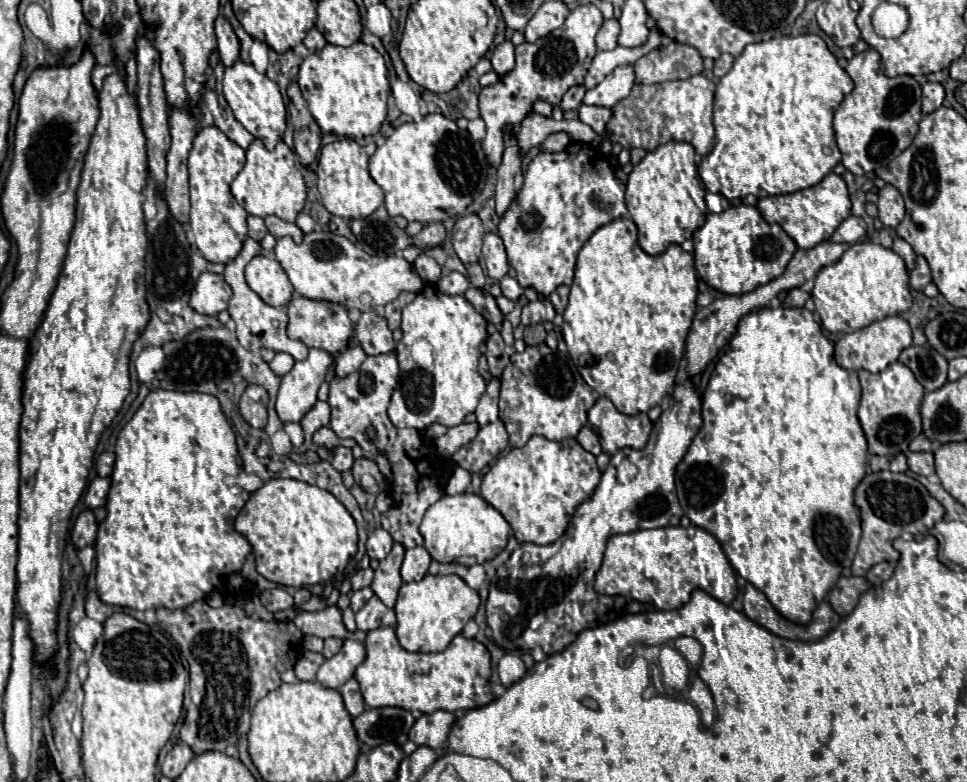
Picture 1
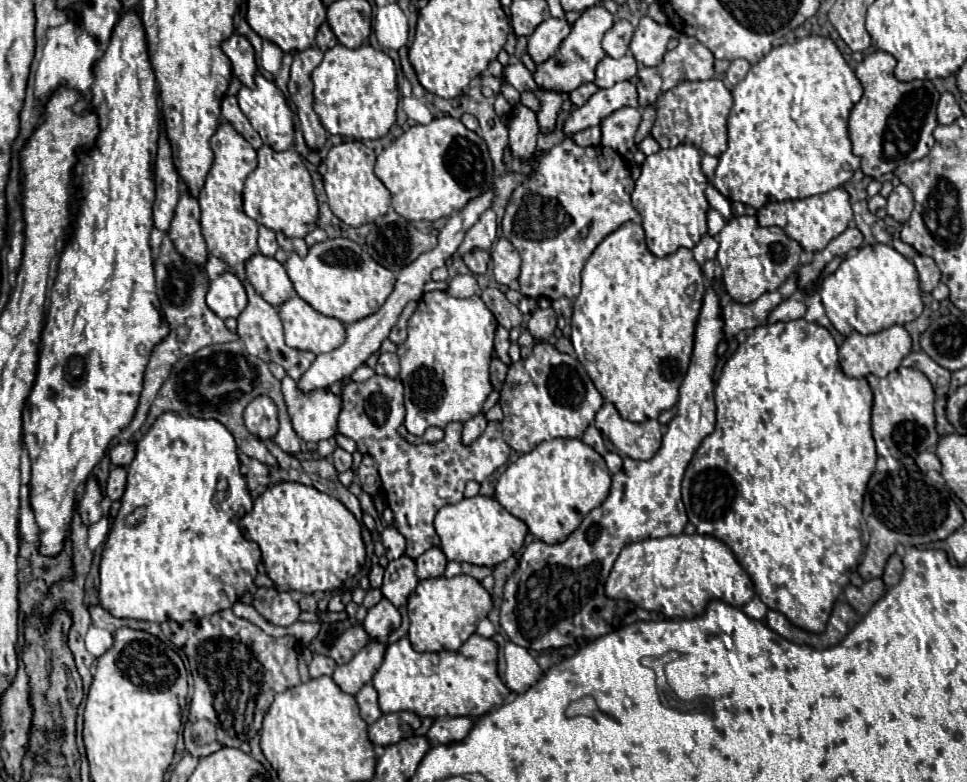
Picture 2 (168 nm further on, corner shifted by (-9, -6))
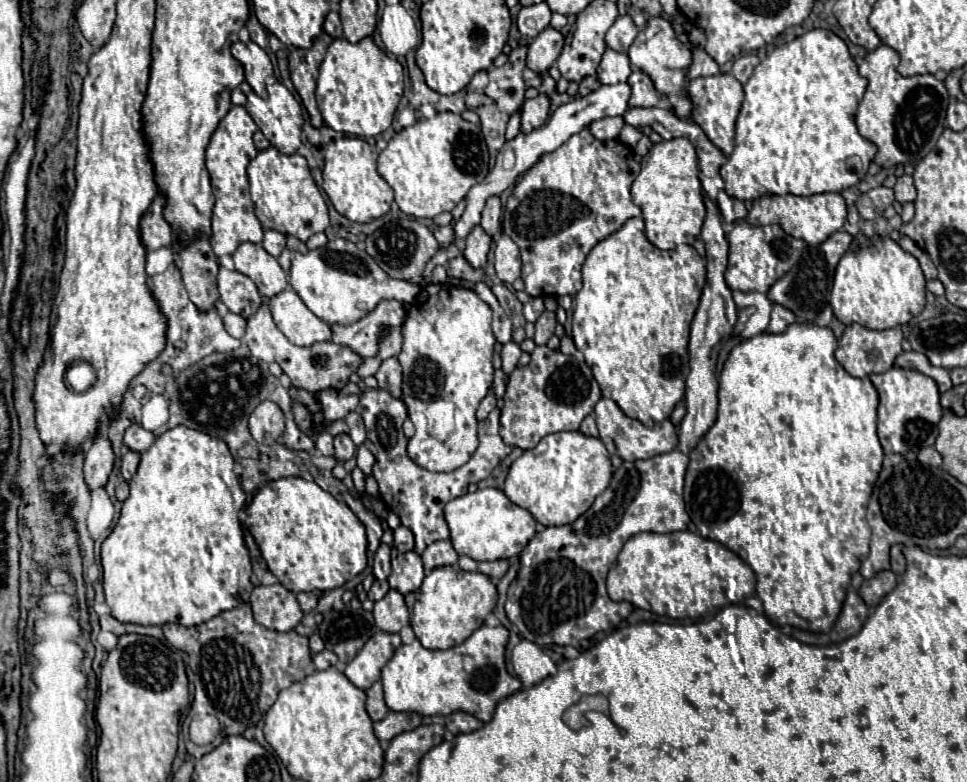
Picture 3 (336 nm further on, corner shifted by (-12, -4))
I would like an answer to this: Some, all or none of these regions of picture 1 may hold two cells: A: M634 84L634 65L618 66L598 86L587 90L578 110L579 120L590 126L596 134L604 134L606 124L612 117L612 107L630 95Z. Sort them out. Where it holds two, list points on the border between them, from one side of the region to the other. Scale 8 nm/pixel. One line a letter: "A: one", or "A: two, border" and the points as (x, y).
A: two, border (582, 103), (597, 105), (611, 108)

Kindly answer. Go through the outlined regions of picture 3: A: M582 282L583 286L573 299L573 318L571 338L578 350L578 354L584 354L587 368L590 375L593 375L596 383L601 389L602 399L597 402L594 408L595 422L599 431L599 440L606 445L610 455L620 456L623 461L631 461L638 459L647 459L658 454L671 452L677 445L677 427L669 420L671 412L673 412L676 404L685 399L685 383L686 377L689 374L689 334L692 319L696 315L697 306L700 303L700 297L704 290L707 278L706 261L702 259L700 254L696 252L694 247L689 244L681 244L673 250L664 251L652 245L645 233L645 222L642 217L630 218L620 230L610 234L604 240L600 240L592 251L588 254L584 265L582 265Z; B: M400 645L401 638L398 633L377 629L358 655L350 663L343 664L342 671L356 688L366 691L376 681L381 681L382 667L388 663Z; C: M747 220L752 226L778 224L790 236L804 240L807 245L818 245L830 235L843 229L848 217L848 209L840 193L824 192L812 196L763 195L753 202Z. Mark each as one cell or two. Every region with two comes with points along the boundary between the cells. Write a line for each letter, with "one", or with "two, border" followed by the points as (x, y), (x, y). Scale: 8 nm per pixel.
A: two, border (603, 397), (609, 397), (629, 417), (638, 419), (648, 426), (664, 418), (668, 419)
B: one
C: one

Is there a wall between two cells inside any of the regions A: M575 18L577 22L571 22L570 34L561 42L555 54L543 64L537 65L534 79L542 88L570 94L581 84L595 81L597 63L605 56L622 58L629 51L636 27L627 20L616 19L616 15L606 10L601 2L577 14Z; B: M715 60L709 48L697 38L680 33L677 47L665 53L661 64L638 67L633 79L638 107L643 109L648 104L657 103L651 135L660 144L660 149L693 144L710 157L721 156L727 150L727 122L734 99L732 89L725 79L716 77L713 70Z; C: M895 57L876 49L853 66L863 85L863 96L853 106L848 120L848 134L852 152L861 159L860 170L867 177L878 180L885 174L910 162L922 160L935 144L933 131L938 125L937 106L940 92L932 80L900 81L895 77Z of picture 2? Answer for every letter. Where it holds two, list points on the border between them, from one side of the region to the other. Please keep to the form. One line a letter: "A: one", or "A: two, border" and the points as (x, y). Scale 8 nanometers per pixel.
A: two, border (616, 19), (601, 38), (601, 47), (606, 55)
B: two, border (715, 77), (680, 81), (665, 91), (656, 102)
C: one

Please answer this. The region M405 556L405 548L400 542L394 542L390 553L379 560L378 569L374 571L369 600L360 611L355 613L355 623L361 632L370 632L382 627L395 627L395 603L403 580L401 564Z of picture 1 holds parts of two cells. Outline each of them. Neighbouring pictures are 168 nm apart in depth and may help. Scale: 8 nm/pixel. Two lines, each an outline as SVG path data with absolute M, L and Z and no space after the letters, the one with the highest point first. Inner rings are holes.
M394 542L390 553L379 560L378 569L374 571L374 580L372 580L372 594L380 598L388 608L395 608L397 596L402 587L403 580L401 578L401 564L405 556L405 548L400 542Z
M370 594L360 611L355 613L355 623L361 632L370 632L382 627L395 627L397 622L395 611L388 608L376 595Z

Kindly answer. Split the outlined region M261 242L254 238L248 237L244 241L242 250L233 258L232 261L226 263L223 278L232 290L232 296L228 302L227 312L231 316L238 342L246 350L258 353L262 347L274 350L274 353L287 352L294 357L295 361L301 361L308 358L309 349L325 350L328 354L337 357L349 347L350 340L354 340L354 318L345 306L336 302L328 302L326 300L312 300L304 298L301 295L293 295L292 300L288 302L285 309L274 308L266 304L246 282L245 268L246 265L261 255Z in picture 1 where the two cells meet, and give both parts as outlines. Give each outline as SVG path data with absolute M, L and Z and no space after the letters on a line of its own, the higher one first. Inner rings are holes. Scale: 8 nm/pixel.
M248 237L244 241L242 250L233 258L232 261L226 263L223 278L230 286L232 290L232 296L228 302L227 312L231 316L231 322L233 325L238 342L246 350L251 350L253 353L258 353L262 347L270 348L274 350L274 353L287 352L294 357L295 361L301 361L308 358L309 347L302 342L302 340L296 340L289 338L287 334L288 328L288 313L285 309L274 308L266 304L246 282L245 268L246 265L255 258L255 256L261 255L262 246L261 242L254 238Z
M295 294L285 310L288 313L288 337L302 340L309 349L325 350L328 354L337 357L337 354L349 347L350 340L354 340L355 320L354 318L350 320L352 314L342 304L326 300L312 300Z

